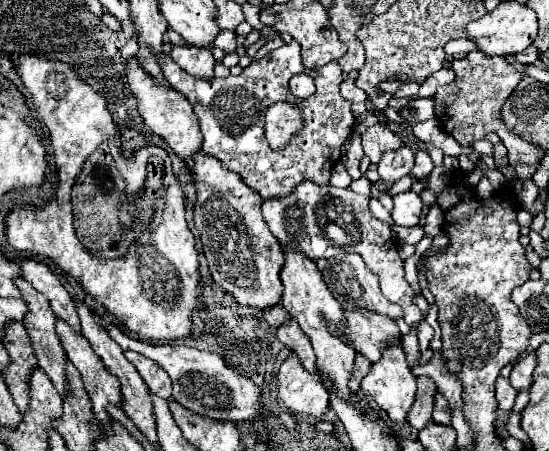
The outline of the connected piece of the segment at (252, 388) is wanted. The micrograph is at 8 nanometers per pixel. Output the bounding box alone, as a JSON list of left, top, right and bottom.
[100,317,262,423]

